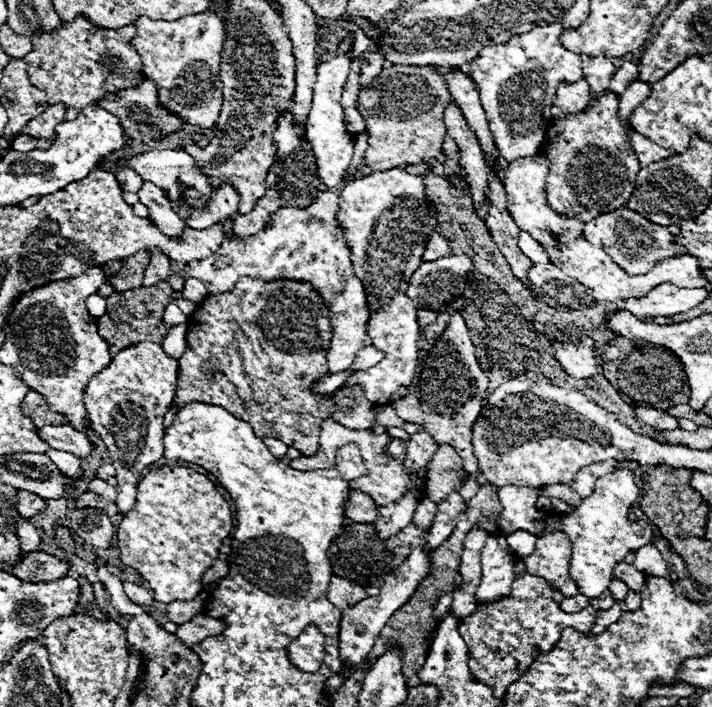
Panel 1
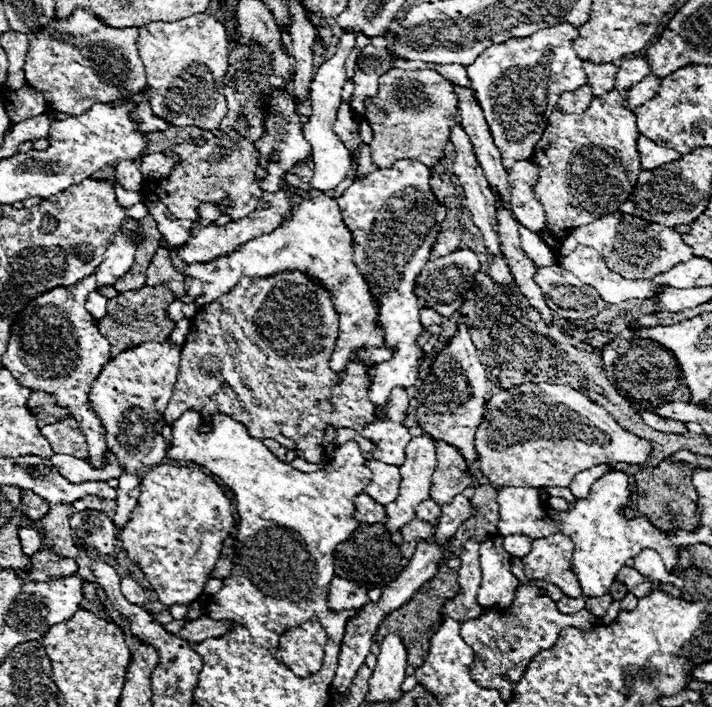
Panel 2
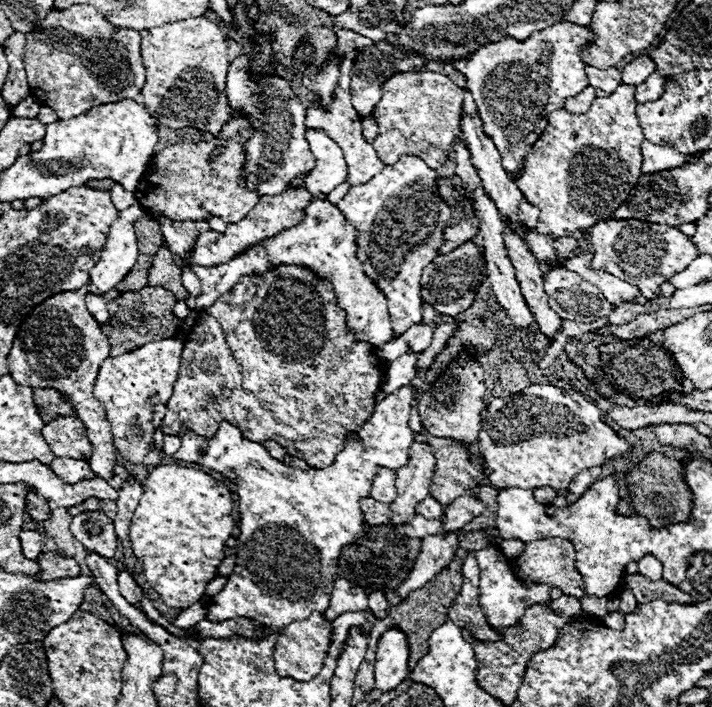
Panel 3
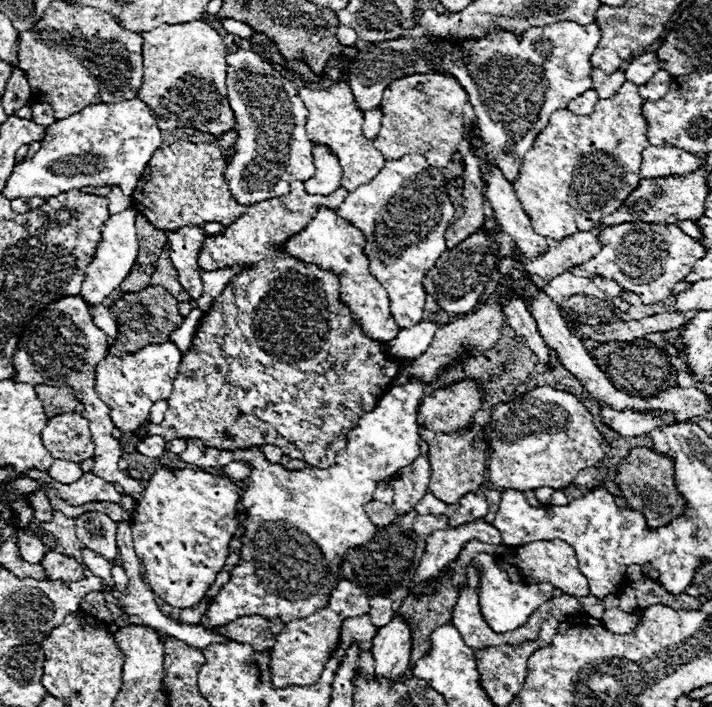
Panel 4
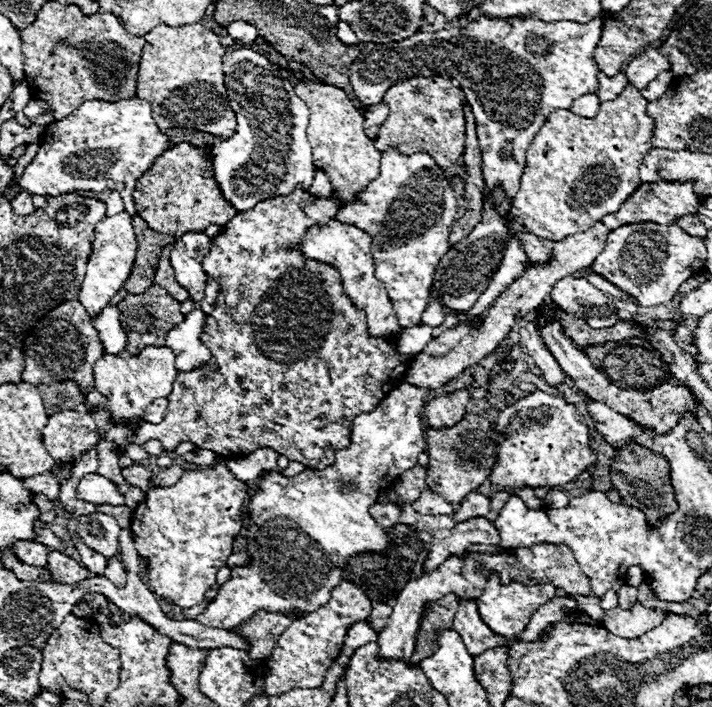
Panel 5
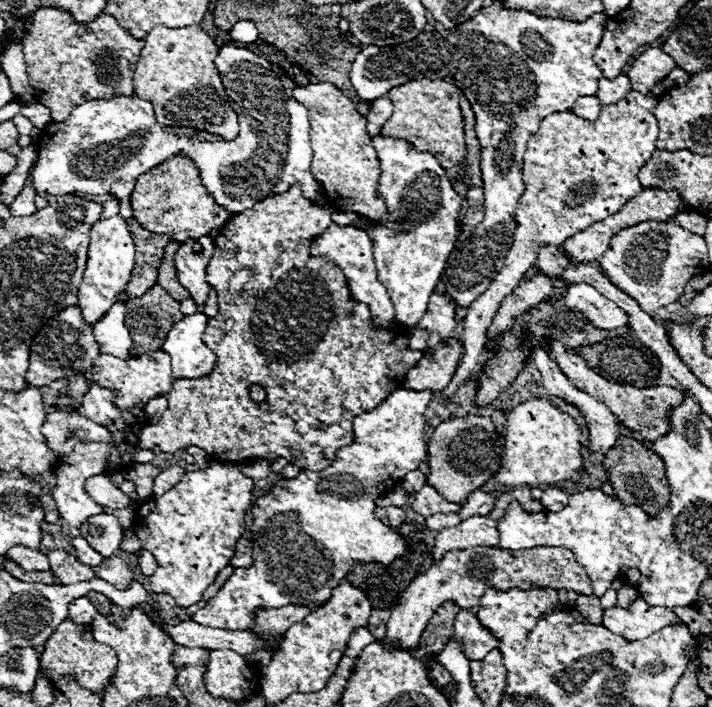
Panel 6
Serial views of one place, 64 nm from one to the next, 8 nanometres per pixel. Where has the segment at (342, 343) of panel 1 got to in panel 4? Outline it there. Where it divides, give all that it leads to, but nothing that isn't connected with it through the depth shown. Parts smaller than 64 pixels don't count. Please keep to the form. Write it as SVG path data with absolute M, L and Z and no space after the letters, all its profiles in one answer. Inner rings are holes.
M318 208L316 216L302 228L302 232L290 236L280 252L290 258L304 260L304 264L316 264L322 270L334 272L340 280L340 298L350 308L352 318L362 326L362 332L378 342L390 342L396 338L398 328L390 314L390 300L382 284L368 272L368 258L364 256L364 234L348 224L330 208ZM230 266L230 268L220 268L220 270L202 270L202 286L204 286L204 294L196 300L198 308L202 312L210 310L214 300L224 292L226 284L230 284L230 280L240 272L238 266Z

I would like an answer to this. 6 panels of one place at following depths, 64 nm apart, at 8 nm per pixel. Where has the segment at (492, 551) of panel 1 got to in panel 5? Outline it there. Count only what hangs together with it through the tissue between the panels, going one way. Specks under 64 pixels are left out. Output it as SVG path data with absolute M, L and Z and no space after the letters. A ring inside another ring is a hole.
M492 572L486 586L484 586L484 592L478 598L478 610L492 632L498 632L498 634L506 636L508 640L514 640L514 636L526 628L530 614L536 612L538 606L546 604L554 596L556 596L556 588L552 584L538 584L538 586L522 586L518 582L502 584L500 574Z

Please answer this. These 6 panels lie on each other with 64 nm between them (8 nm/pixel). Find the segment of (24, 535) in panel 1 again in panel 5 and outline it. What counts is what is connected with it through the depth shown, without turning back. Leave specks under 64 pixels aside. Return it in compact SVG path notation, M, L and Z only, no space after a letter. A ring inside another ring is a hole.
M16 540L14 542L14 554L24 562L24 564L30 564L30 566L40 566L44 568L46 566L46 556L48 556L48 548L40 542L30 542L30 540Z

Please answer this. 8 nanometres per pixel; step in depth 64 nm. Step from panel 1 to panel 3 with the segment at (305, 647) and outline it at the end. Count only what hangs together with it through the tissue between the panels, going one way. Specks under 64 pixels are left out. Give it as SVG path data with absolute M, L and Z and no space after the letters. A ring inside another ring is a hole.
M316 612L308 620L292 622L286 628L282 628L274 646L274 664L278 674L292 676L294 680L302 680L302 682L312 680L324 664L324 658L330 646L330 630L332 630L330 624Z

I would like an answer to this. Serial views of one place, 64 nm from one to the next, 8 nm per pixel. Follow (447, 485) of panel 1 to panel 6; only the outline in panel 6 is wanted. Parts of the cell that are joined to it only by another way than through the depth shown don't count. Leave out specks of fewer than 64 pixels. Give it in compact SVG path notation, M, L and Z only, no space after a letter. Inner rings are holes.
M466 416L466 418L456 418L450 422L442 422L440 426L434 428L430 440L428 440L428 484L438 490L446 500L462 504L466 496L474 490L480 488L486 480L494 476L494 472L500 468L500 454L502 454L502 440L488 416Z

